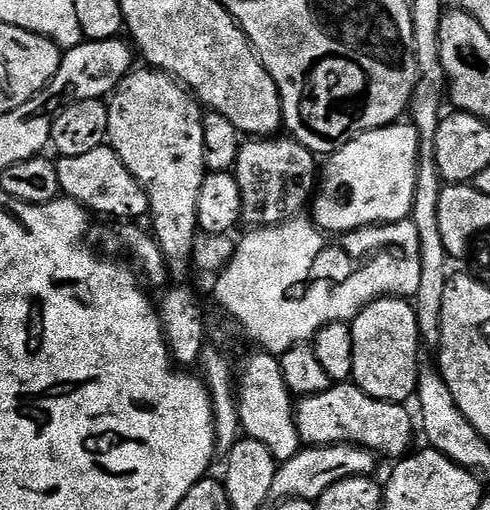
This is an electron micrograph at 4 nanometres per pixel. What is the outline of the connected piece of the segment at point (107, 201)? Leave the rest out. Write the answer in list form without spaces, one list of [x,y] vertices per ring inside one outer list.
[[[112,147],[90,149],[90,153],[82,153],[82,157],[60,157],[55,165],[61,192],[75,203],[81,203],[93,216],[109,215],[119,221],[140,221],[143,215],[145,218],[149,214],[146,189],[142,189],[134,173],[122,165]]]

